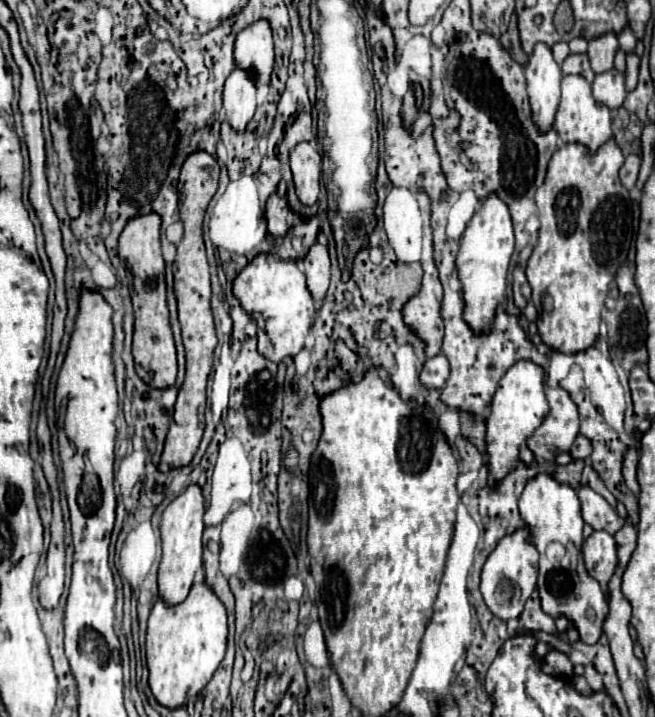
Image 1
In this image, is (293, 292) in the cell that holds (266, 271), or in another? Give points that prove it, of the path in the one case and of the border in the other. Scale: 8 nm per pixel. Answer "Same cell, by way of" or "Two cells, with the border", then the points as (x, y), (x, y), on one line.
Same cell, by way of (275, 289)

